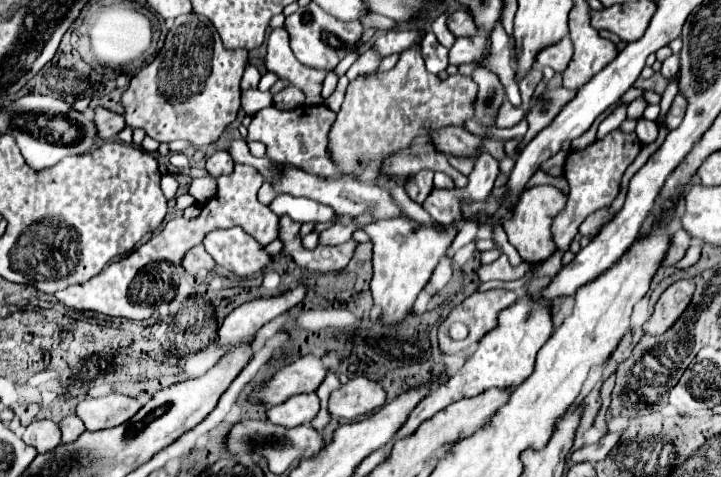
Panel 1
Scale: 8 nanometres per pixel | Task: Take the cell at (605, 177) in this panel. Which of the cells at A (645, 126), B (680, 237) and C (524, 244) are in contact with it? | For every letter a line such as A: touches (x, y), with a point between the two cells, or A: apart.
A: touches (638, 137)
B: apart
C: touches (553, 221)

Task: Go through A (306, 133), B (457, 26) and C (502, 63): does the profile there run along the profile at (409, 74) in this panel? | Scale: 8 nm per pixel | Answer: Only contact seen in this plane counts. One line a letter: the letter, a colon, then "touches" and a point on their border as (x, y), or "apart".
A: touches (328, 146)
B: apart
C: touches (464, 74)

